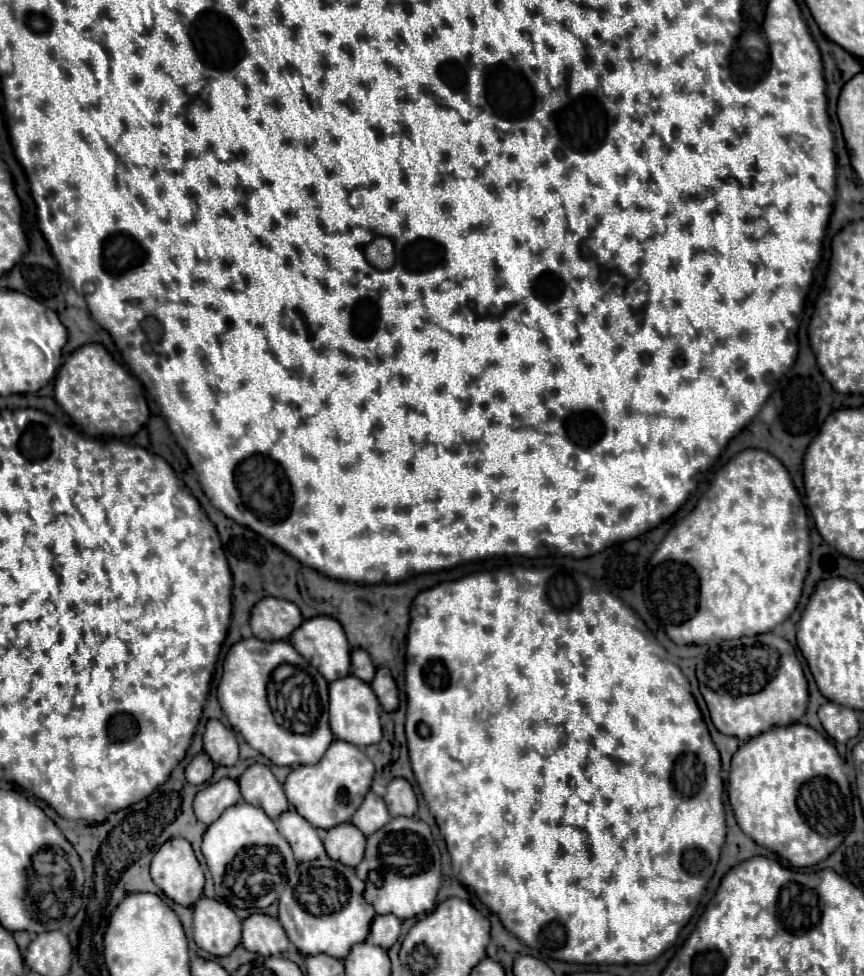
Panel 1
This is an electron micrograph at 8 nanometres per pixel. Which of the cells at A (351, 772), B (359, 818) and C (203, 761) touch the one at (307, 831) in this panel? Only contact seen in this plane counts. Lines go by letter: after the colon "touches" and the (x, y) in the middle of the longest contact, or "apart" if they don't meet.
A: touches (306, 819)
B: apart
C: apart

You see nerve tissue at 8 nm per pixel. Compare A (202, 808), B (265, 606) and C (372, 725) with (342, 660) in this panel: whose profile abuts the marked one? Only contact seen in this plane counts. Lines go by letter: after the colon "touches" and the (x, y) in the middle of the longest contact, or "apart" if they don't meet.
A: apart
B: touches (295, 628)
C: touches (339, 677)

